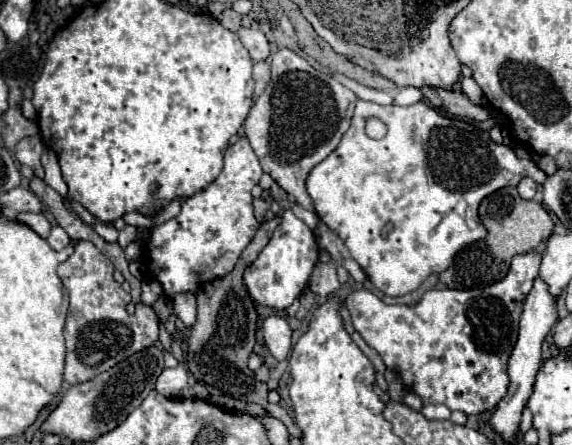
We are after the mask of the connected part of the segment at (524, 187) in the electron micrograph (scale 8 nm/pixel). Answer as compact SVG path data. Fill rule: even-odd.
M525 177L521 179L521 183L517 185L517 191L523 199L533 199L535 197L535 191L537 191L537 183L531 179L531 177Z

